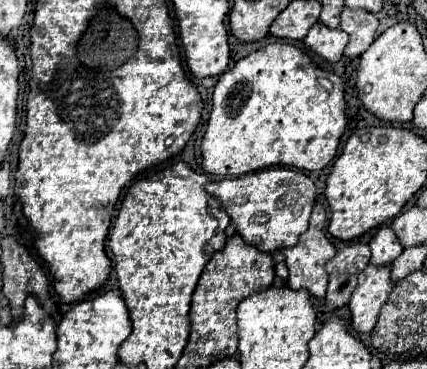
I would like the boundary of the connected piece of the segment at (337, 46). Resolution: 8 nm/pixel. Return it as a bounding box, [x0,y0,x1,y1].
[304,23,348,61]

